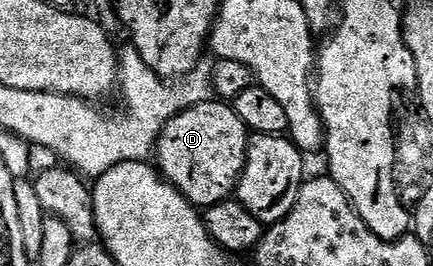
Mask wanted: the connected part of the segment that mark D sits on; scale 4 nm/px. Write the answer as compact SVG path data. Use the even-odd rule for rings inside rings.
M211 100L196 104L168 120L160 132L158 143L154 145L152 158L158 173L167 182L172 183L195 208L205 208L227 201L237 191L238 178L246 167L246 147L250 145L250 140L244 120L236 116L233 105L226 100Z

